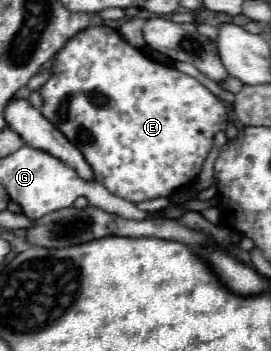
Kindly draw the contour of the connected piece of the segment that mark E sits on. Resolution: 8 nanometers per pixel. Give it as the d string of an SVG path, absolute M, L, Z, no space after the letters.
M95 26L95 28L87 28L83 32L79 32L77 36L73 36L55 56L55 62L53 62L53 76L47 80L47 84L41 88L41 94L43 94L43 116L53 124L57 126L69 142L77 142L77 148L81 150L81 154L85 156L85 160L89 160L89 166L93 170L93 178L97 182L101 182L111 194L119 196L119 198L125 198L129 202L143 202L143 200L153 200L153 198L167 198L175 188L179 186L185 186L189 182L193 182L197 178L197 174L201 172L201 166L213 146L213 136L219 132L219 130L225 130L227 124L229 124L229 108L225 102L221 102L217 96L213 96L199 80L179 72L177 68L173 66L165 66L157 60L151 60L149 56L145 56L141 50L133 48L127 40L121 38L121 34L113 28L107 28L107 26Z

